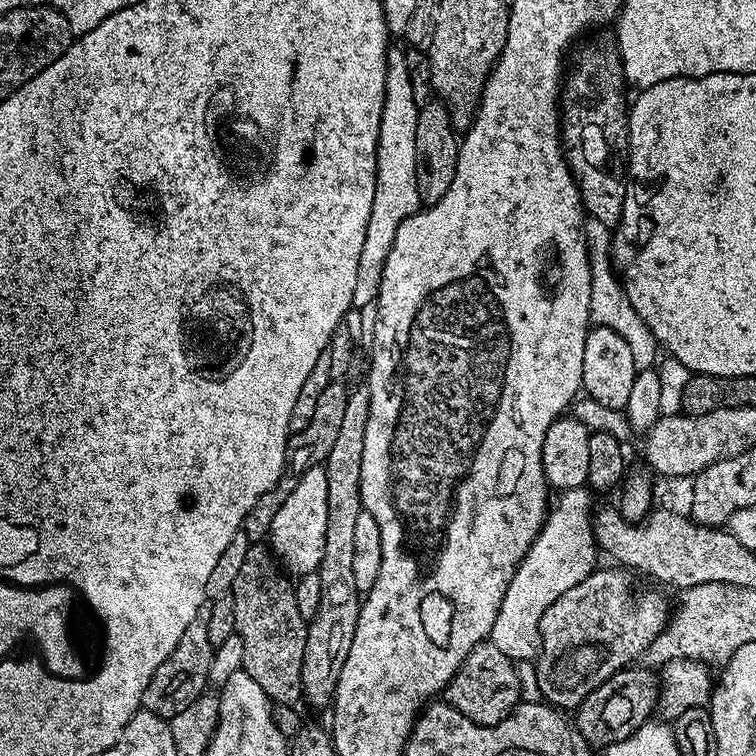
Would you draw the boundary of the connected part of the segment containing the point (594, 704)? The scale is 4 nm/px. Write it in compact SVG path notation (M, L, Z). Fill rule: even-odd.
M627 666L620 669L620 671L613 674L608 681L598 686L596 690L590 693L589 696L580 704L580 707L575 709L575 731L580 731L590 743L600 744L599 746L607 746L615 743L616 741L627 737L629 733L637 732L643 724L647 724L653 719L652 711L657 711L660 697L662 695L662 680L657 673L655 676L650 669L636 667L640 666Z

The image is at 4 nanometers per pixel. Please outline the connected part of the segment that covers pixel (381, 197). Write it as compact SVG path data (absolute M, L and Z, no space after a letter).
M388 49L388 69L386 70L386 90L382 106L382 122L378 130L376 147L376 189L370 210L370 222L366 226L366 242L362 242L362 254L358 258L358 274L352 295L353 305L358 309L373 303L380 287L384 258L389 252L394 234L401 221L419 212L422 201L416 181L416 155L414 154L414 134L418 134L418 114L420 105L414 102L414 90L410 90L410 74L406 74L405 49Z

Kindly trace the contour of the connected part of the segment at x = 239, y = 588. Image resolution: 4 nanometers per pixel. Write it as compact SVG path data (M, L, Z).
M249 543L242 568L232 584L236 632L244 643L242 666L267 694L273 705L299 705L302 700L302 662L308 624L298 614L298 602L289 577L263 544Z

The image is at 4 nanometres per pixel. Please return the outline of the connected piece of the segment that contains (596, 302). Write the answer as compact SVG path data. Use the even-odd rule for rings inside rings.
M588 218L584 221L584 239L588 241L588 265L590 266L590 306L588 315L593 325L609 327L630 346L634 362L639 369L649 369L658 358L658 345L650 326L638 318L638 310L630 306L623 283L614 271L614 236L602 222Z

